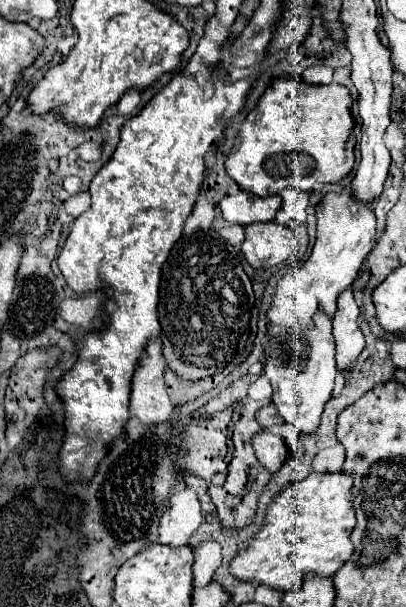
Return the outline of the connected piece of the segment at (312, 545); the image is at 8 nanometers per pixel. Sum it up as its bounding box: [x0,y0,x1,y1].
[229,473,355,591]

